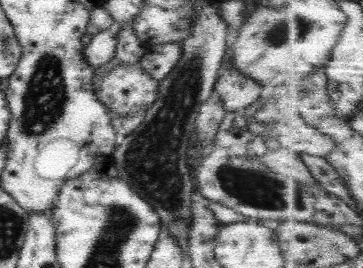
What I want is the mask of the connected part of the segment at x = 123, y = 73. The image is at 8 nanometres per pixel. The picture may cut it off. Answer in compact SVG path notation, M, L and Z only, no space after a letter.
M121 64L104 76L96 73L92 88L110 113L130 115L143 107L151 107L158 96L159 82L142 71L139 64Z

